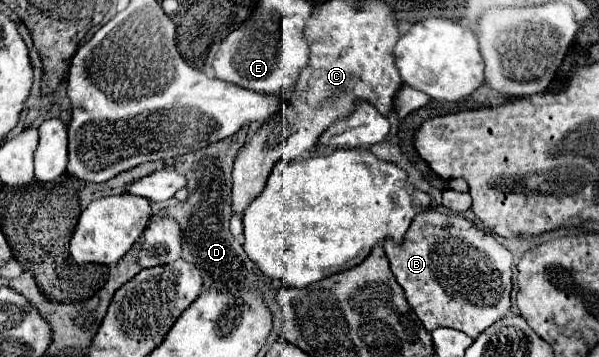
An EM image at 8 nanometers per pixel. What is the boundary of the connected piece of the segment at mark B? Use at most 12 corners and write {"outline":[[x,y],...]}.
{"outline":[[426,209],[384,251],[428,331],[510,311],[512,253]]}

